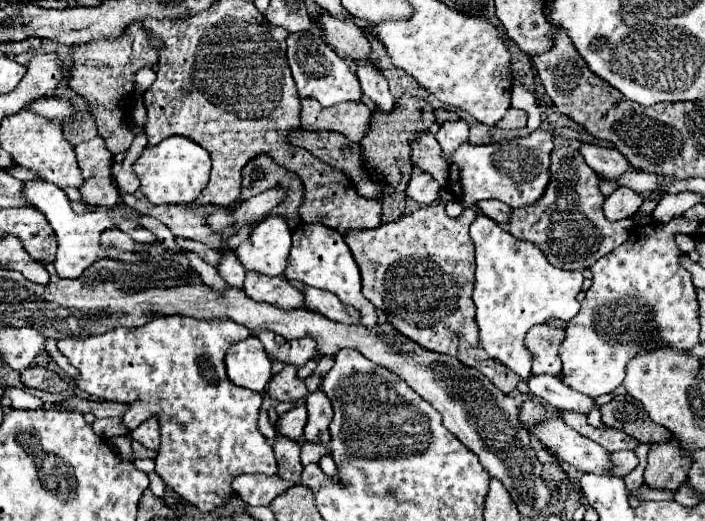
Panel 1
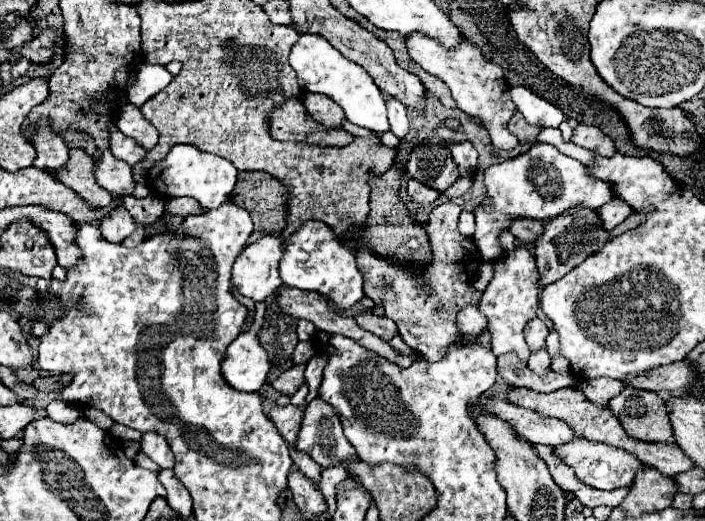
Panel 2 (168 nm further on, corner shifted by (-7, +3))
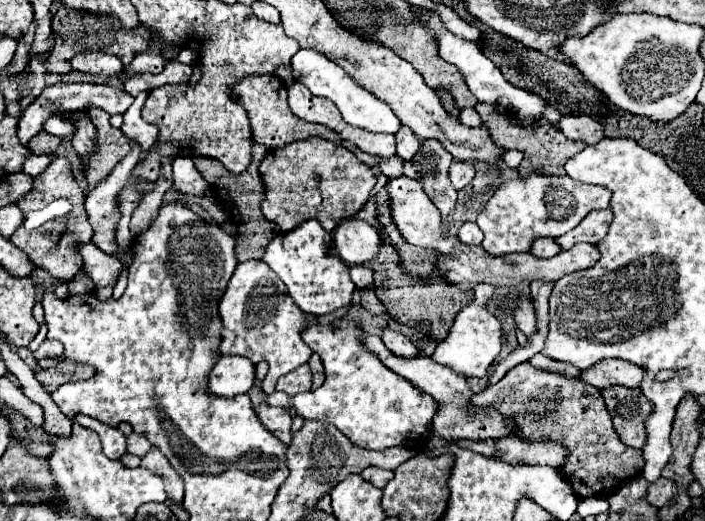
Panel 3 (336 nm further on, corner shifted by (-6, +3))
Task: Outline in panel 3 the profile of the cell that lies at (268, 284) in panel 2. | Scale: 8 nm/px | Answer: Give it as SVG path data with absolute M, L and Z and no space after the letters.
M248 259L246 263L238 263L224 297L218 305L220 319L224 323L222 329L222 355L244 355L254 365L262 359L268 361L270 369L262 381L264 393L274 393L274 385L278 377L290 373L292 369L308 363L312 351L302 343L302 327L306 325L306 313L298 311L298 305L286 293L286 285L262 263L262 259Z

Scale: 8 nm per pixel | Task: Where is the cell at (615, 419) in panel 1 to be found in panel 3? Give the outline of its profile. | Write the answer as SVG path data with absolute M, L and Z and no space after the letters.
M622 385L602 389L602 397L620 439L630 447L642 449L646 445L644 423L654 411L654 403L650 403L650 399L646 399L640 389L628 389Z

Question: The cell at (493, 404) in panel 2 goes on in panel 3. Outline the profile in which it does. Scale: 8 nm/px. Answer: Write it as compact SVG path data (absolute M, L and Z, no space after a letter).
M362 333L362 345L366 349L370 349L388 369L392 369L394 373L406 377L408 381L412 381L414 385L418 385L420 389L424 389L426 393L430 393L440 409L432 419L434 425L434 433L436 439L430 439L426 445L426 455L442 455L446 453L442 449L444 441L452 441L452 439L500 439L500 437L512 437L514 431L510 431L510 427L506 427L506 419L502 419L502 415L498 415L498 411L494 411L494 407L486 407L486 411L478 411L478 407L474 407L470 403L472 399L472 389L468 387L466 379L462 375L456 375L452 369L434 363L430 357L418 357L418 359L398 359L398 355L390 355L390 351L386 351L386 345L382 343L382 339L378 335L370 335L370 333Z

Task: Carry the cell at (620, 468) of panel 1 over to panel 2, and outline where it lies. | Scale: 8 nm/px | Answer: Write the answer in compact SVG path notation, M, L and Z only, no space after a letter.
M573 439L569 443L563 443L553 449L555 455L569 465L575 471L575 477L595 489L619 489L619 487L629 487L633 483L635 473L643 467L633 455L627 455L623 449L613 449L603 443L587 443L587 439Z

